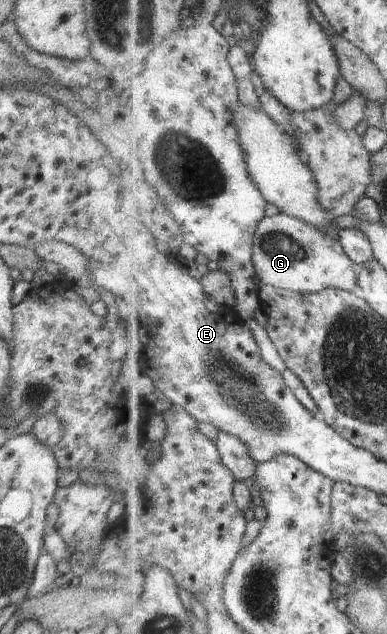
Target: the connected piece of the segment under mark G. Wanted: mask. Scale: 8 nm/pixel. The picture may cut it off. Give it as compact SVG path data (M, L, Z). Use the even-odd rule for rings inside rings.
M287 213L266 216L255 235L254 259L264 284L300 293L320 293L328 288L355 292L359 266L338 239Z

